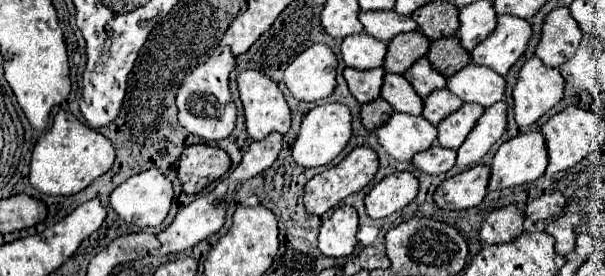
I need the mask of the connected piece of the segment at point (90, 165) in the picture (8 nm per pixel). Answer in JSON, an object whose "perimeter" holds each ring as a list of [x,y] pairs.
{"perimeter":[[[58,111],[50,131],[46,131],[34,151],[30,163],[30,183],[46,195],[74,195],[86,189],[96,177],[104,175],[114,163],[114,145],[98,131],[86,127],[68,111]]]}

